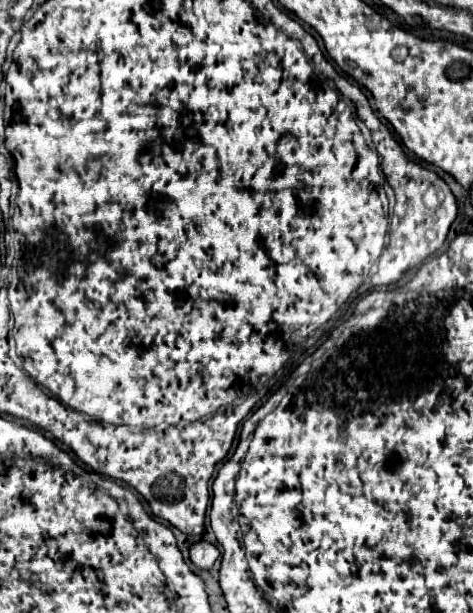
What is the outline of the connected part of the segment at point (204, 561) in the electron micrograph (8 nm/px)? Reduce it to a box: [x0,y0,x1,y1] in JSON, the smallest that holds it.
[191,541,219,569]

